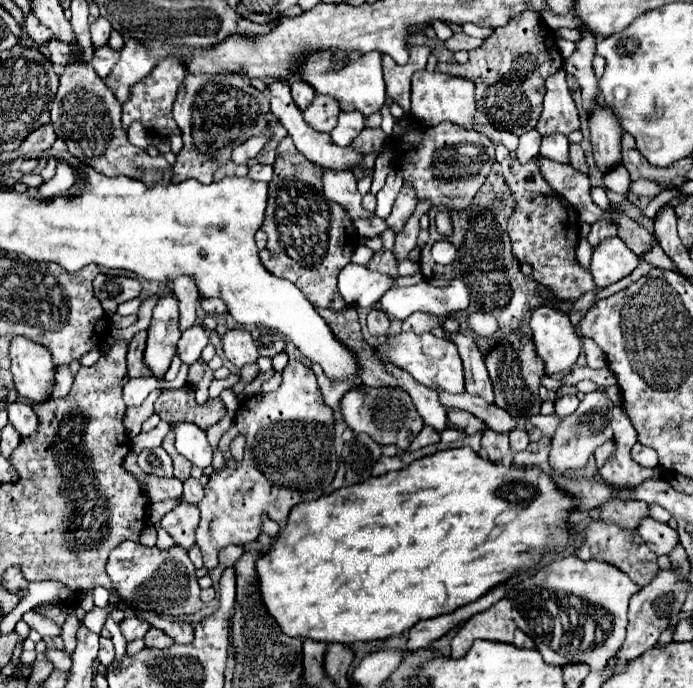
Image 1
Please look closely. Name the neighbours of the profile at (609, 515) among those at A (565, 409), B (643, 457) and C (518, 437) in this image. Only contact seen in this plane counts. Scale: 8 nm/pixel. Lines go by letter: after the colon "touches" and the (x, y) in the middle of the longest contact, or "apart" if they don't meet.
A: apart
B: apart
C: apart

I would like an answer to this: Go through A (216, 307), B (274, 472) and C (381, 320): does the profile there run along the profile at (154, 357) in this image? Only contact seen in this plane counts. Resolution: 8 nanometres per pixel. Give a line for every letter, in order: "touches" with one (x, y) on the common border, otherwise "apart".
A: apart
B: apart
C: apart

